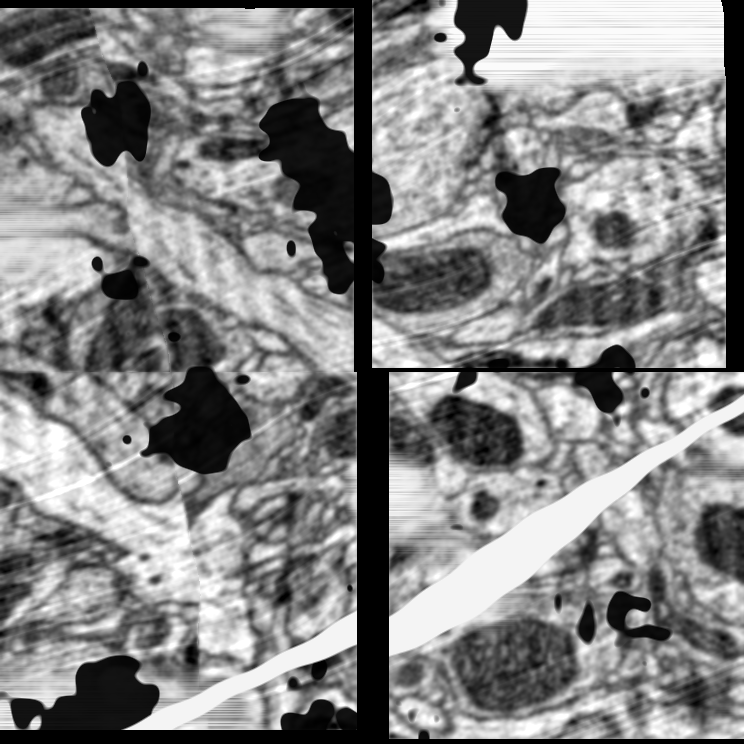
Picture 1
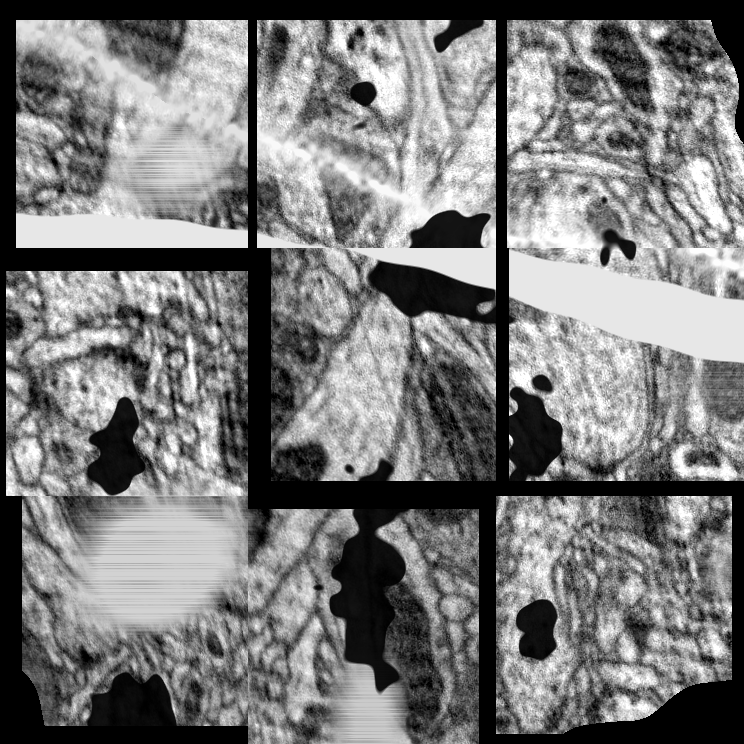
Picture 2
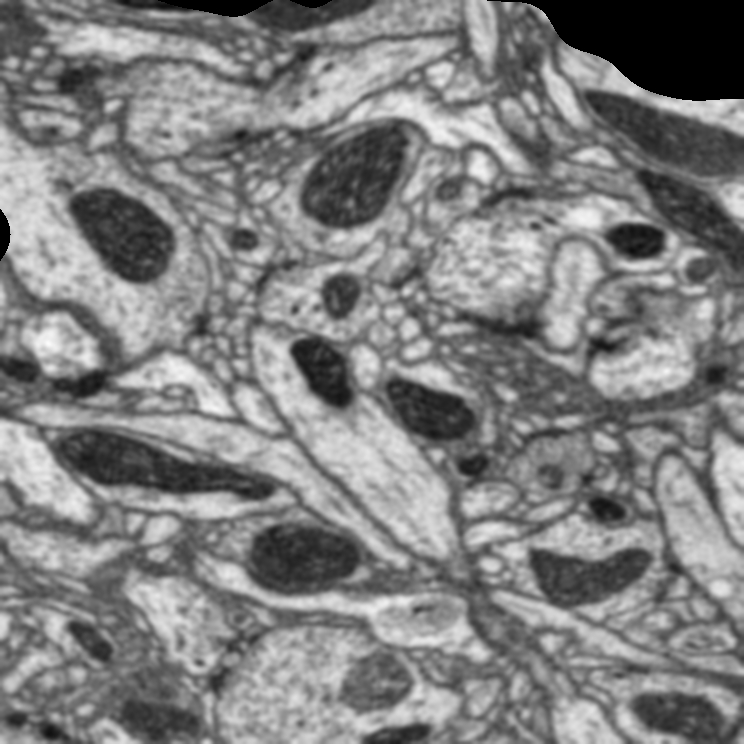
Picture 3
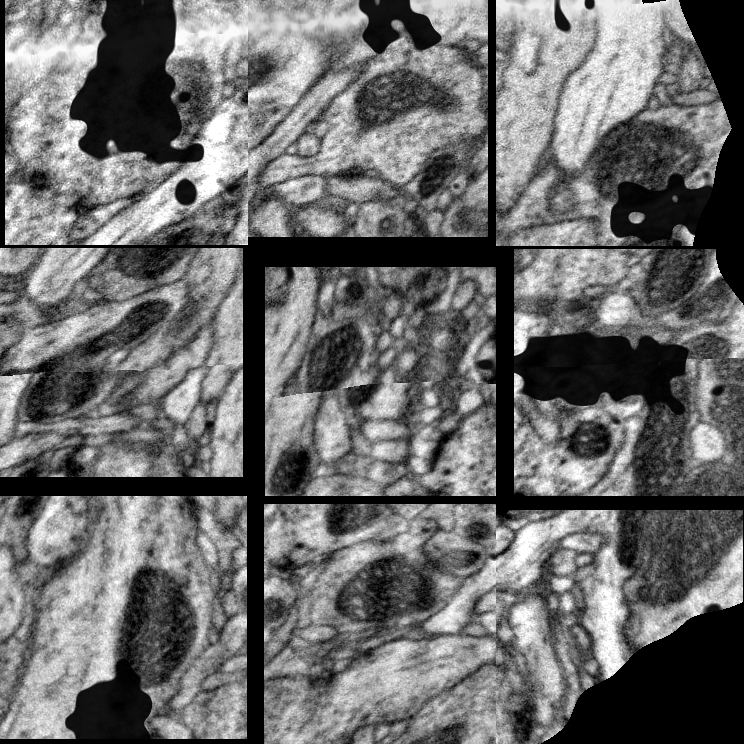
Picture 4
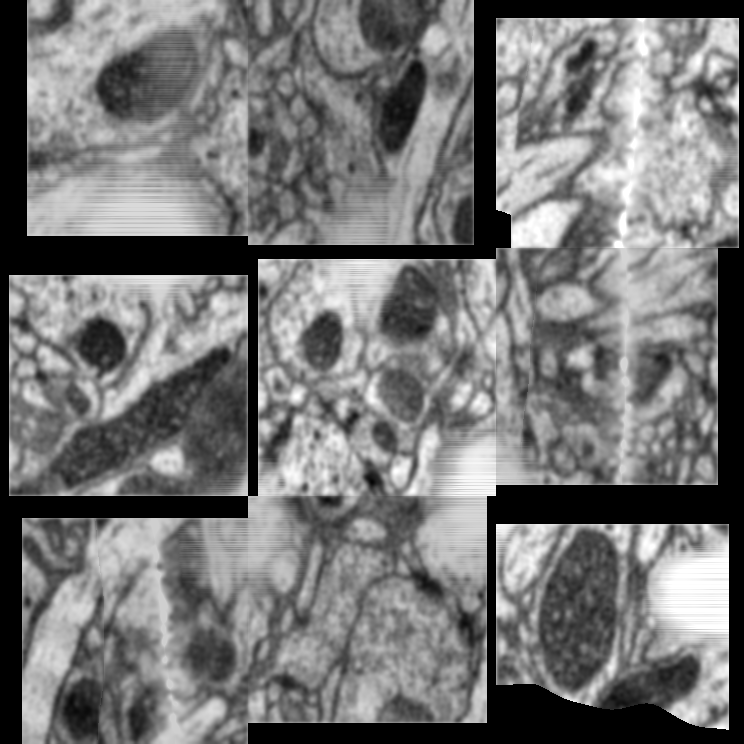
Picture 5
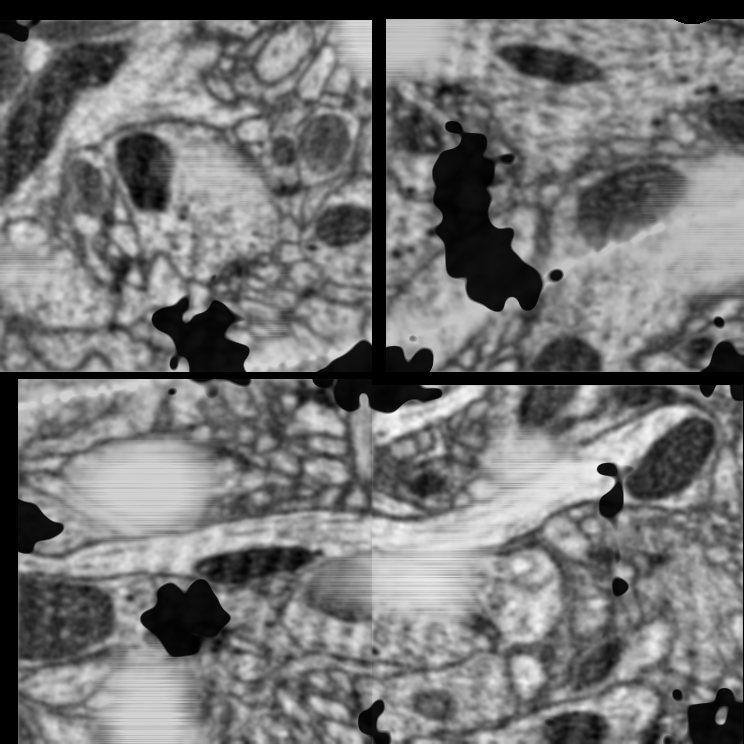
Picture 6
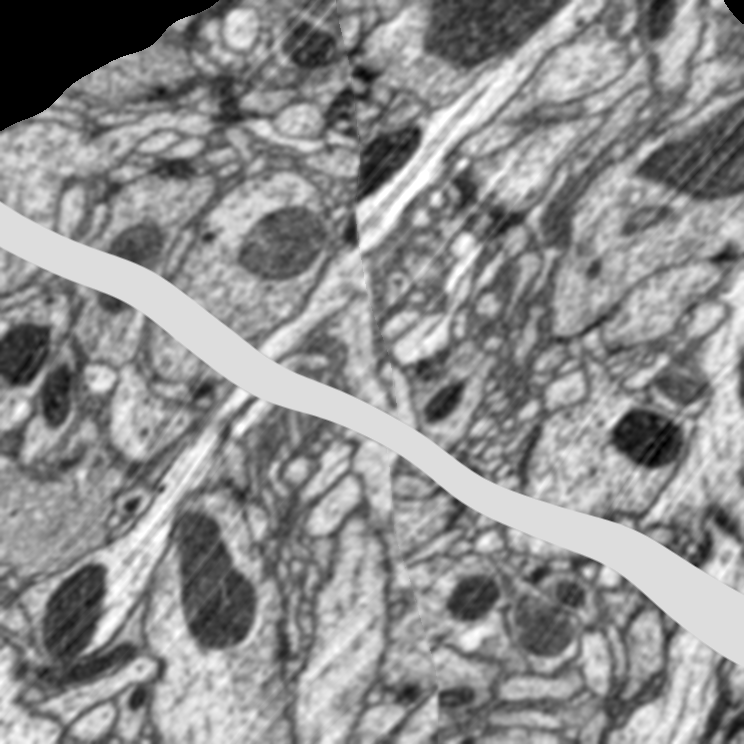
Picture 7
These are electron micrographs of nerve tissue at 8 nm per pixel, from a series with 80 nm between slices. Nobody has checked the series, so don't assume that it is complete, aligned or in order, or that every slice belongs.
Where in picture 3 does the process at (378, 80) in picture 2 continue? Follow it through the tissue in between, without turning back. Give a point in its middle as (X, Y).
(701, 639)

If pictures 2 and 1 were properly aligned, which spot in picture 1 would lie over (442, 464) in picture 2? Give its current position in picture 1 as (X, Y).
(449, 321)

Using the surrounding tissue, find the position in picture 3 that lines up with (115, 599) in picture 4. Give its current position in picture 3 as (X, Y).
(98, 269)

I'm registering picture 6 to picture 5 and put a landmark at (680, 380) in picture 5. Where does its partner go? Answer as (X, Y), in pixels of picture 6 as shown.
(282, 333)

